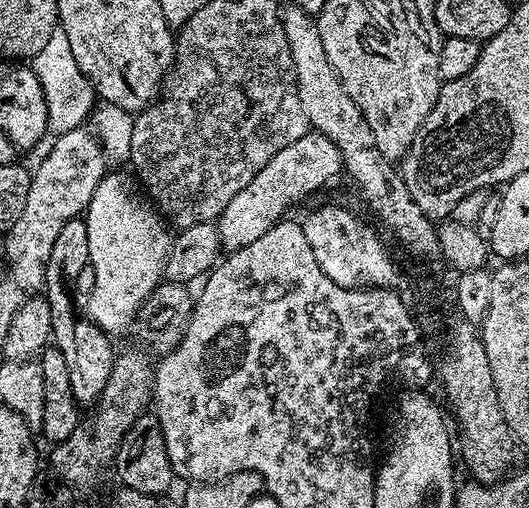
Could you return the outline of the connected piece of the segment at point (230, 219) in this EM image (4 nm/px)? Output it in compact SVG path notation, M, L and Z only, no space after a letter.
M316 131L303 135L303 139L295 139L291 147L283 147L283 151L279 151L279 155L275 155L271 163L267 163L267 167L263 167L263 171L259 171L259 175L255 175L255 179L251 179L251 183L247 183L247 187L243 187L231 203L227 203L227 207L223 207L221 216L215 222L222 250L232 251L247 247L247 243L255 243L255 239L267 235L272 225L288 214L285 212L292 205L311 196L332 177L342 176L342 173L339 147L335 147L331 139Z

